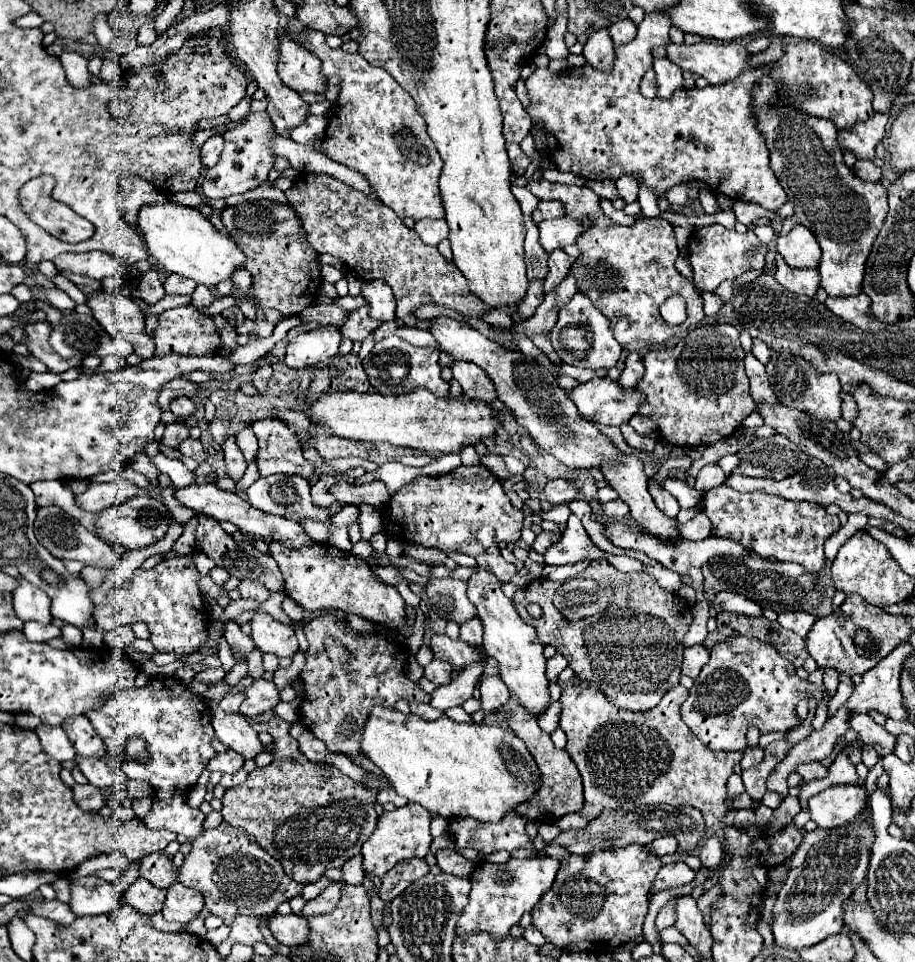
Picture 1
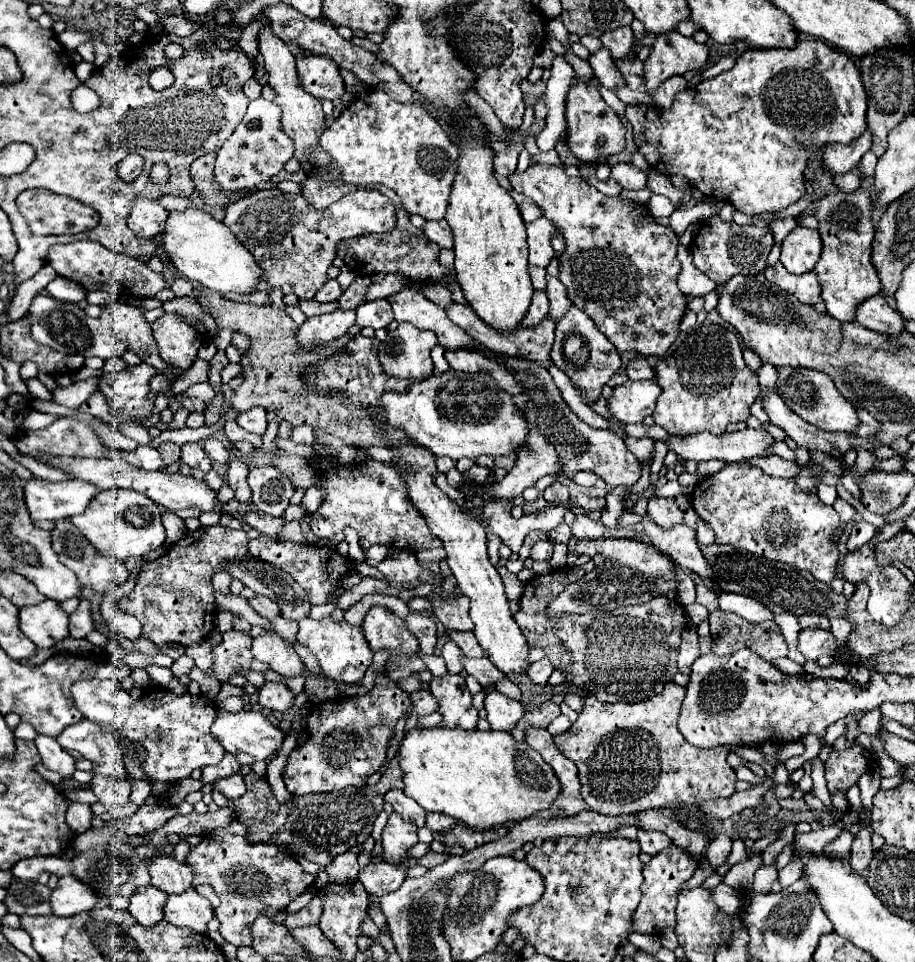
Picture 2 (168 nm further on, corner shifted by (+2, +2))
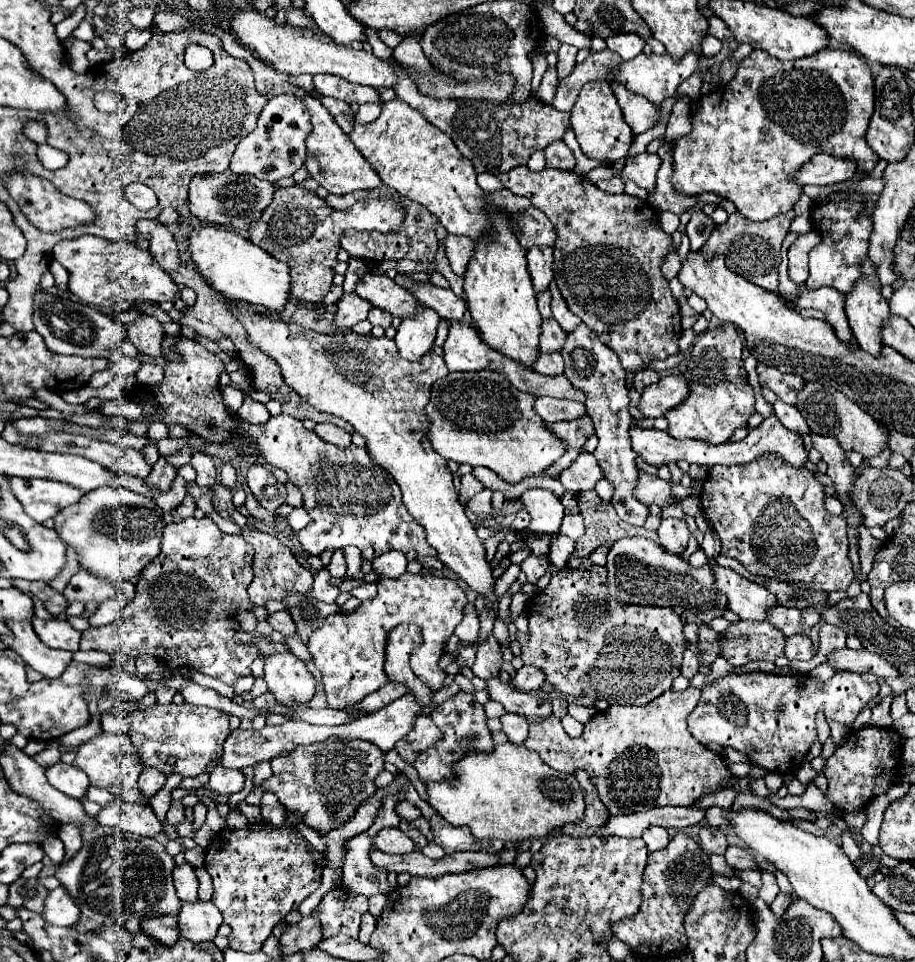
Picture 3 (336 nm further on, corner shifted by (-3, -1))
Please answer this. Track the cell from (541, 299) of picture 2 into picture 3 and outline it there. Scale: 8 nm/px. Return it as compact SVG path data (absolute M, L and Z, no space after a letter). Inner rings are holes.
M551 317L551 319L545 319L543 325L541 325L541 341L539 341L539 347L541 347L541 353L553 353L553 351L561 351L563 343L565 343L565 331L559 327L559 323Z

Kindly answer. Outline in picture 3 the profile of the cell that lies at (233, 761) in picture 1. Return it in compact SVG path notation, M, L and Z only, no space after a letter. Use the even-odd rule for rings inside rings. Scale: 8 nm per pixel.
M215 765L209 771L207 787L213 791L219 791L219 793L225 793L225 795L233 795L243 789L243 781L245 781L245 777L239 769L227 769L223 765Z

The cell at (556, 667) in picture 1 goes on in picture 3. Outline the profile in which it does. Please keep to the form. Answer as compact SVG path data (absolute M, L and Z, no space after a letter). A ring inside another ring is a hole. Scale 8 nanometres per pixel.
M523 665L517 671L515 679L511 681L511 685L517 687L517 689L521 689L521 691L535 691L543 683L545 683L545 673L539 667L533 667L533 665Z

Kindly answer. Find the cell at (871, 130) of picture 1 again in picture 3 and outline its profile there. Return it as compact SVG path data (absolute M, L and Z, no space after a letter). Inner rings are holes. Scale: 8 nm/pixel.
M829 153L815 155L797 175L801 185L833 185L849 181L857 171L857 163L847 157L835 157Z

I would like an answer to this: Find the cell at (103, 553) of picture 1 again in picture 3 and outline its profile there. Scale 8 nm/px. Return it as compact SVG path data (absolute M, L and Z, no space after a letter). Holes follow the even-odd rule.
M79 567L79 571L71 577L71 581L67 583L67 587L63 591L63 595L69 601L81 601L81 603L87 603L87 601L101 603L103 599L115 597L119 593L123 593L123 595L127 595L127 599L131 599L135 595L135 585L131 581L113 585L107 579L97 579L93 573L89 573L83 567Z

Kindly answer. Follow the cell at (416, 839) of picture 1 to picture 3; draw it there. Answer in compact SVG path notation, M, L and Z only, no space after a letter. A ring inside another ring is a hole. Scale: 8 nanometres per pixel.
M387 827L377 833L375 849L383 853L409 853L409 851L415 851L415 843L399 827Z

